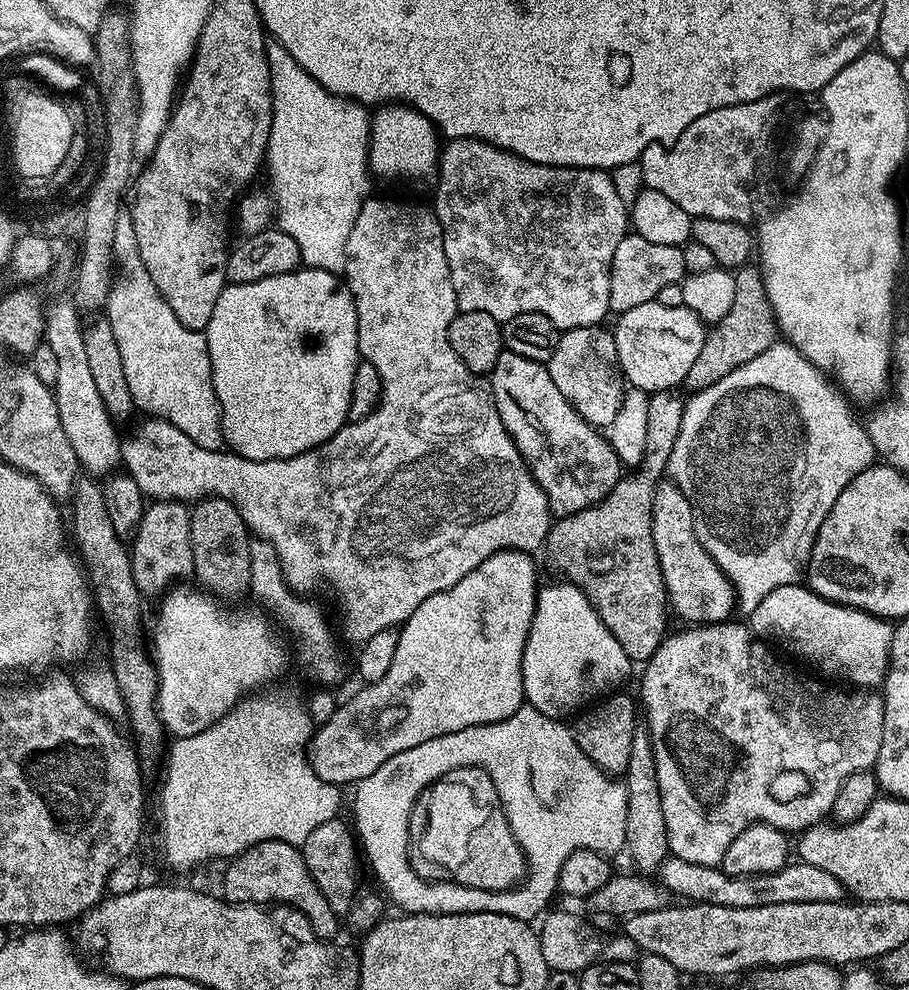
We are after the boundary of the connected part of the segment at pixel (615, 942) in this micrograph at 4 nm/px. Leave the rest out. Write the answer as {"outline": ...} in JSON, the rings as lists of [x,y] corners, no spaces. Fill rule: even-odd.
{"outline":[[[556,910],[550,913],[539,925],[538,935],[542,946],[543,958],[551,971],[575,972],[588,968],[603,959],[606,961],[622,961],[633,963],[640,954],[633,939],[618,932],[616,936],[606,936],[600,932],[586,917],[574,912]]]}

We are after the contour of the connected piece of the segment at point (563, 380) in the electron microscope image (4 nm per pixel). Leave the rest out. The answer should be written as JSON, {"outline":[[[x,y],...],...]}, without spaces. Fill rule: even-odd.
{"outline":[[[601,325],[565,329],[546,363],[554,386],[575,406],[582,418],[596,427],[607,428],[620,412],[626,391],[615,335]]]}

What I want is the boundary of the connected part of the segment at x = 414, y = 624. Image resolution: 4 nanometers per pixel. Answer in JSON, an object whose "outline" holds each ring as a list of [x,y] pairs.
{"outline":[[[504,548],[501,552],[495,552],[490,558],[486,558],[486,562],[482,562],[477,568],[470,570],[470,574],[466,574],[466,578],[462,578],[460,582],[454,582],[454,586],[426,598],[426,602],[422,602],[422,606],[418,606],[418,610],[414,610],[414,614],[410,614],[410,618],[405,620],[399,629],[398,650],[394,650],[390,670],[386,670],[386,674],[382,674],[382,678],[378,678],[378,682],[365,683],[360,686],[364,688],[358,689],[345,704],[344,701],[337,703],[330,720],[319,725],[313,731],[312,743],[308,749],[308,761],[312,763],[312,769],[318,774],[318,778],[322,778],[322,782],[330,782],[337,786],[355,785],[359,781],[370,778],[370,774],[374,774],[374,770],[378,770],[378,766],[382,766],[382,762],[386,762],[386,758],[394,758],[394,754],[402,754],[402,750],[410,750],[410,746],[422,746],[422,742],[430,742],[430,738],[438,738],[442,734],[454,734],[454,730],[466,730],[470,726],[502,722],[522,707],[526,700],[522,658],[524,657],[524,647],[529,640],[530,626],[534,622],[534,614],[537,610],[538,583],[536,584],[536,564],[532,559],[533,557],[529,553],[520,552],[516,548]]]}

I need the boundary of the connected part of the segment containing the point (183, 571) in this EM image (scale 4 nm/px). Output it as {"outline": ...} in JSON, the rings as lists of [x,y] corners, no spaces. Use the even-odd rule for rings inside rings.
{"outline":[[[152,500],[145,507],[141,515],[139,527],[135,530],[134,539],[130,544],[130,555],[132,557],[132,577],[136,588],[141,594],[148,592],[160,592],[164,594],[169,591],[183,576],[193,575],[191,546],[190,546],[190,522],[191,511],[187,503],[178,500]]]}

